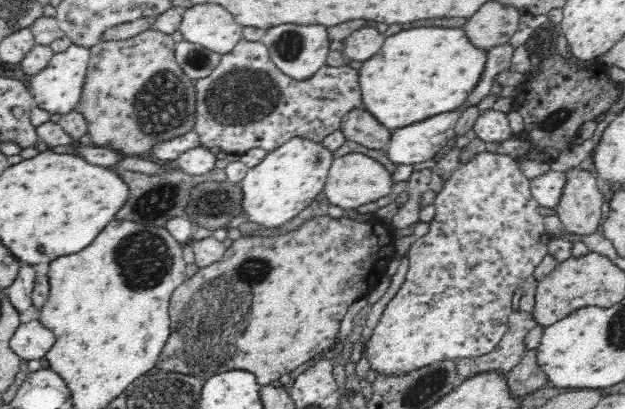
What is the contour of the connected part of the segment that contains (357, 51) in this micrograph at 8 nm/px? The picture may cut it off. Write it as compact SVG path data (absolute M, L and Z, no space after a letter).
M360 28L343 40L346 56L362 63L373 57L383 44L384 36L374 28Z

